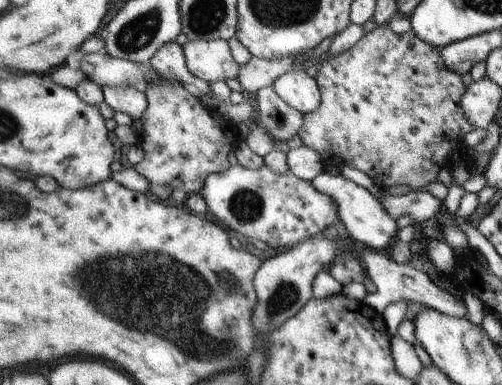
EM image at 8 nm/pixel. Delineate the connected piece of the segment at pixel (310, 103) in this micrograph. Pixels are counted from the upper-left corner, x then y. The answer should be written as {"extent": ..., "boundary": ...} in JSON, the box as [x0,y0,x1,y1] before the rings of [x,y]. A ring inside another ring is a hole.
{"extent":[273,66,320,114],"boundary":[[[303,66],[295,67],[273,82],[273,90],[301,114],[313,113],[320,105],[320,92],[316,79]]]}

